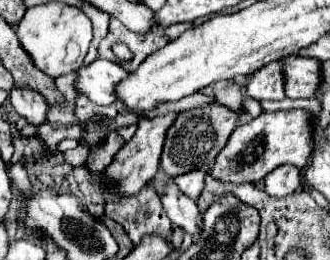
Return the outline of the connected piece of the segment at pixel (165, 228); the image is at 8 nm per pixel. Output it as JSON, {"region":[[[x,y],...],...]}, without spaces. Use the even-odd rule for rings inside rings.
{"region":[[[151,182],[135,198],[115,198],[111,190],[99,192],[105,198],[105,214],[127,230],[133,244],[139,244],[145,234],[171,236],[171,220],[163,214],[159,194]]]}

